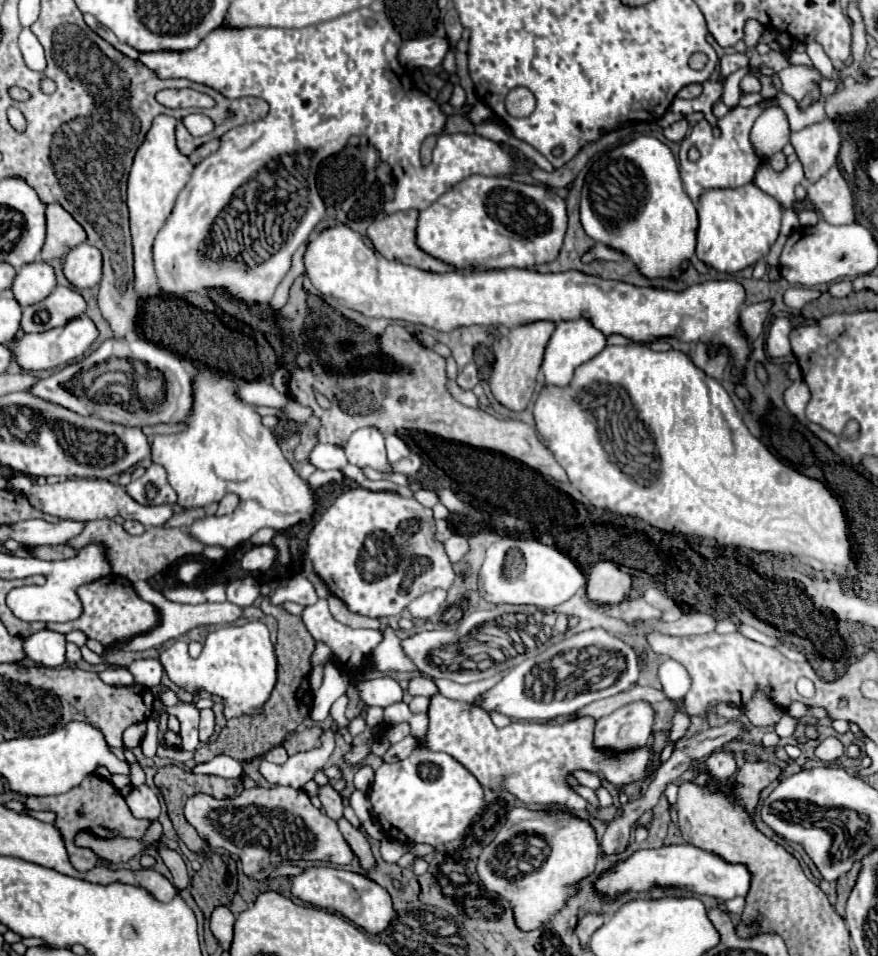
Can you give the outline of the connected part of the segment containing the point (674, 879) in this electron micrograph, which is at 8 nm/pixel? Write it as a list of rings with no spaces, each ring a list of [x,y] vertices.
[[[665,845],[661,849],[641,849],[635,851],[629,859],[617,863],[617,867],[595,881],[595,889],[615,897],[625,891],[647,891],[653,885],[683,885],[695,893],[705,893],[715,899],[727,901],[739,895],[747,895],[751,887],[751,871],[743,863],[729,863],[723,857],[699,849],[695,845]]]

